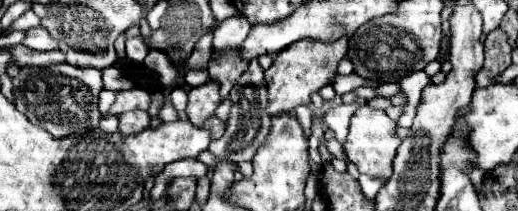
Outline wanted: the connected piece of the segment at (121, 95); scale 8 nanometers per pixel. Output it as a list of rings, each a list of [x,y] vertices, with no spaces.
[[[131,88],[125,92],[117,92],[117,100],[115,104],[109,108],[109,114],[119,116],[127,110],[149,110],[151,106],[151,92],[147,92],[145,88]]]

